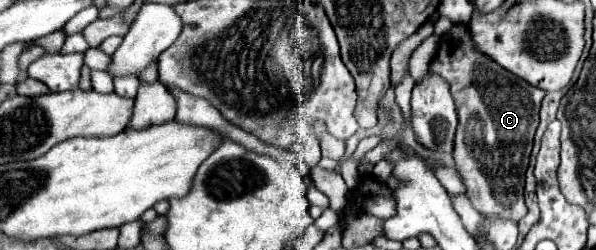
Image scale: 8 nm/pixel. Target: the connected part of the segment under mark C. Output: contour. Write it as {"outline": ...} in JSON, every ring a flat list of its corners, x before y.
{"outline":[[454,24,442,38,430,72,450,84,458,110,454,160,464,178,472,206,486,218,520,222,526,216,524,172,538,128,538,110,544,90,530,86,476,50,466,24]]}

